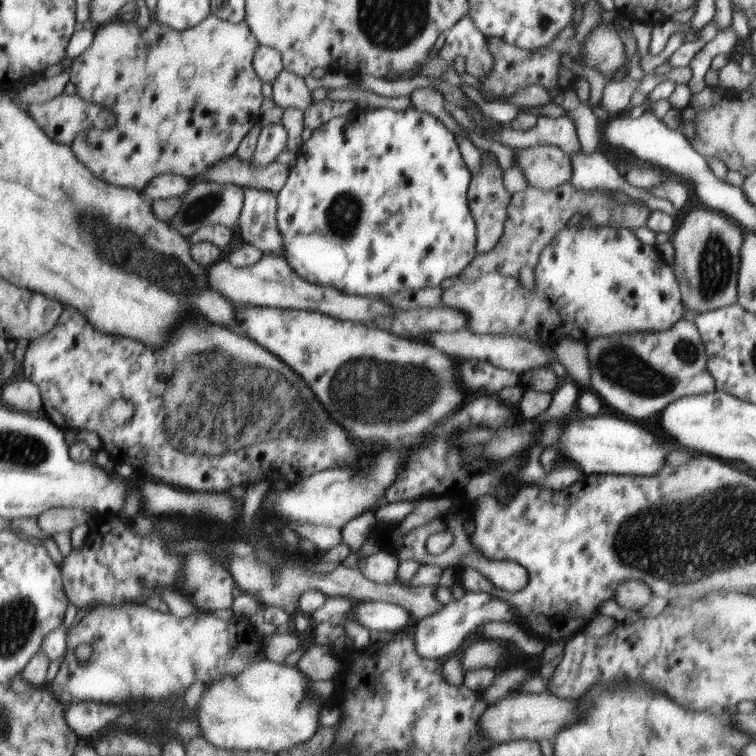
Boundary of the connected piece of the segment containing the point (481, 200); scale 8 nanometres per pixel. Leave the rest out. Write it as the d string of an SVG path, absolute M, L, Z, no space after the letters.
M494 153L483 154L481 156L482 166L480 172L472 176L470 182L470 190L468 190L468 202L474 214L474 222L476 222L476 254L486 254L492 248L496 248L499 243L500 236L503 236L504 228L506 227L506 214L510 211L508 204L510 202L510 194L506 192L504 184L502 184L502 168L498 164L498 159Z

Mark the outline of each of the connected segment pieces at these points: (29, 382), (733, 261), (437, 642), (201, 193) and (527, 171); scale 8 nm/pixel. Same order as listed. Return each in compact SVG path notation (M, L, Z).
M32 379L16 380L11 382L2 391L3 402L8 407L37 414L45 408L41 388Z
M700 206L686 215L679 215L670 240L675 250L672 270L682 289L683 311L686 315L712 312L737 303L740 246L744 237L736 222L718 211Z
M466 591L465 595L458 600L452 600L450 604L444 604L444 608L424 620L419 620L414 630L414 640L416 640L416 652L420 652L420 656L424 658L444 658L446 654L452 654L460 648L460 644L464 642L466 636L470 636L470 632L476 632L478 627L490 622L515 622L516 612L514 608L500 600L490 596L488 592L470 592Z
M216 181L196 182L185 196L184 208L180 210L180 214L174 220L170 221L170 224L189 239L203 226L226 225L234 228L241 222L245 202L246 192L244 192L243 186L234 183L223 185Z
M556 145L512 148L516 162L528 184L542 190L554 190L572 178L572 160Z

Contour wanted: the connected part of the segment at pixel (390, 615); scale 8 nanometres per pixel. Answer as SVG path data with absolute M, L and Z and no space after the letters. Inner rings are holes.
M384 601L354 602L354 606L344 616L335 617L333 623L344 625L356 620L368 630L396 632L409 623L412 615L406 608Z

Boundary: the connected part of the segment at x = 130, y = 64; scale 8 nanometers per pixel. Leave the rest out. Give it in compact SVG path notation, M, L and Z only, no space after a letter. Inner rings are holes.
M214 13L204 20L202 24L183 31L176 30L176 28L160 22L155 15L151 25L146 30L142 30L135 23L135 20L123 22L120 18L116 18L107 25L97 28L92 45L73 62L71 82L75 84L78 96L82 96L88 102L94 102L94 104L100 104L100 106L112 110L112 112L116 113L116 116L119 116L119 122L112 129L92 129L87 131L78 140L77 144L72 145L73 152L76 152L76 156L79 156L80 160L83 160L84 164L87 164L92 169L92 172L96 173L96 176L103 178L110 184L121 186L122 188L133 188L143 194L146 192L146 188L161 174L176 173L187 176L192 181L197 181L210 168L214 168L214 166L222 164L224 160L228 160L228 158L236 155L242 142L232 140L234 134L250 134L250 130L262 120L262 104L264 104L265 100L264 92L262 92L264 81L256 72L254 64L256 52L258 52L260 44L261 42L256 38L255 32L250 28L247 20L240 22L240 24L234 24L234 22L229 20L222 20ZM236 126L244 126L244 132L238 132Z

